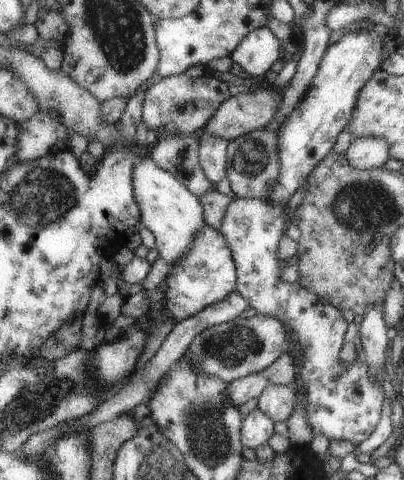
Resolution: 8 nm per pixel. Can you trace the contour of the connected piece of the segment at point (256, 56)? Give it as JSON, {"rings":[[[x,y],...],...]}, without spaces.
{"rings":[[[259,27],[241,42],[232,52],[231,58],[240,64],[247,78],[261,77],[282,57],[279,50],[281,42],[269,27]]]}

